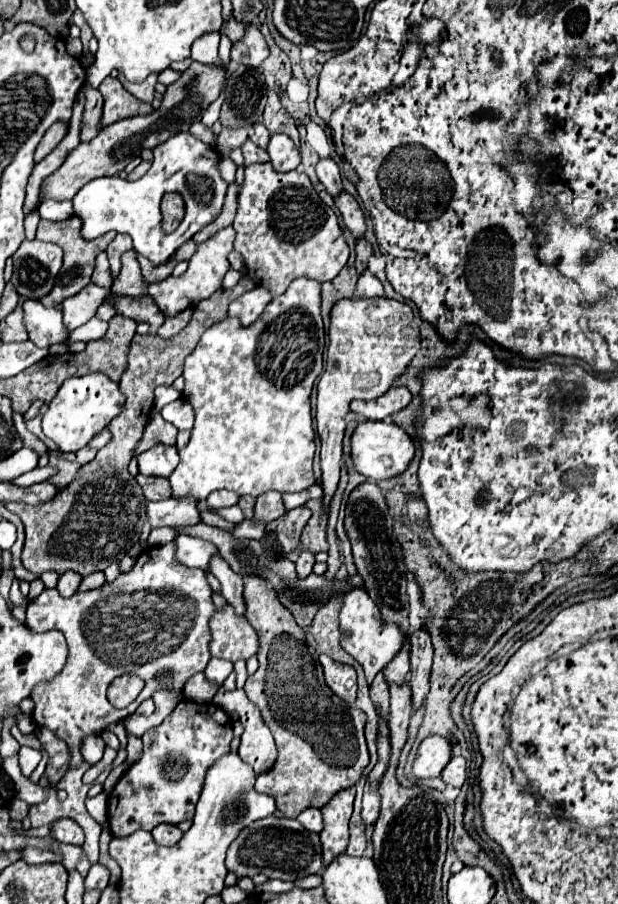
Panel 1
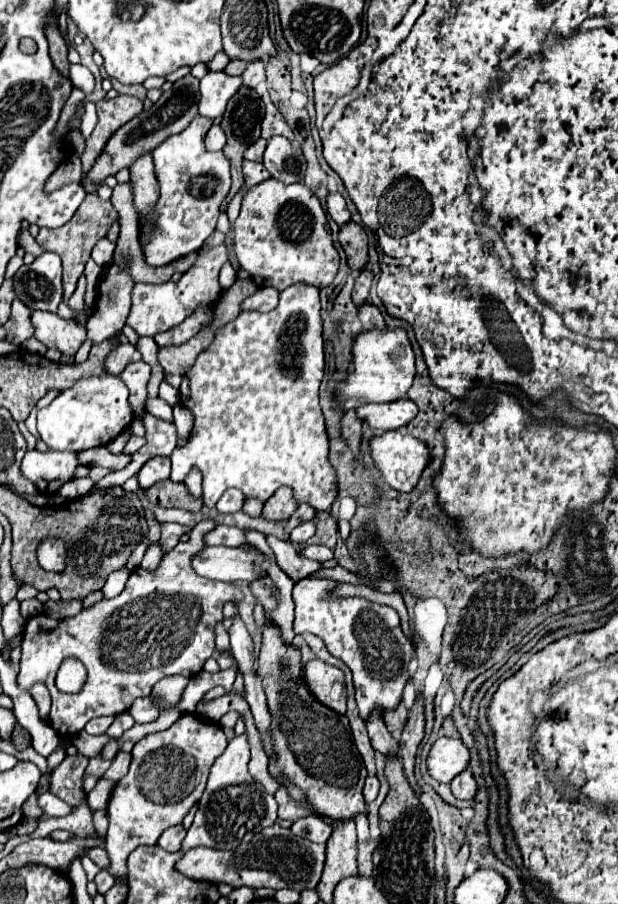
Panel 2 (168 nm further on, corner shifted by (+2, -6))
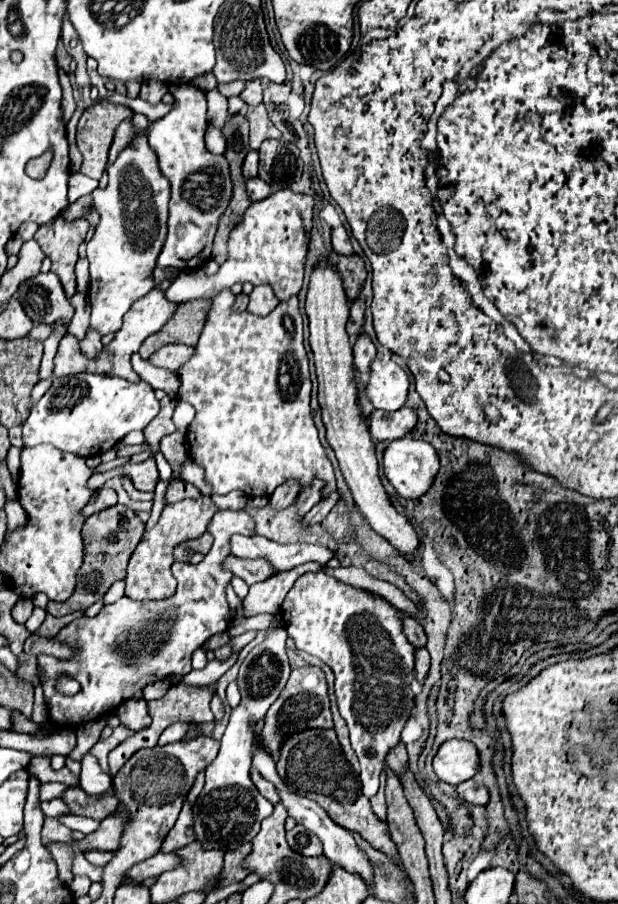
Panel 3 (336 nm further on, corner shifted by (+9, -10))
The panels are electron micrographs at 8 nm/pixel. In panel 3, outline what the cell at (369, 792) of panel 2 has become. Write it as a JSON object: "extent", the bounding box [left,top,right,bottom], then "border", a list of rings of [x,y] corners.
{"extent":[282,571,414,797],"border":[[[322,571],[318,573],[304,573],[296,579],[292,589],[288,591],[282,603],[282,617],[288,629],[288,635],[296,641],[296,647],[322,659],[326,665],[332,667],[336,681],[336,701],[340,715],[346,719],[350,729],[352,747],[360,759],[360,779],[362,779],[362,793],[366,797],[374,797],[378,791],[378,777],[390,747],[400,741],[400,731],[414,709],[414,647],[402,633],[402,621],[398,611],[392,609],[384,599],[370,597],[364,589],[356,589],[346,585]]]}

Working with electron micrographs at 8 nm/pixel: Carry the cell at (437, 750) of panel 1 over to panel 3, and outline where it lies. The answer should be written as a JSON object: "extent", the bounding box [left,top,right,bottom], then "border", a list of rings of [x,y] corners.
{"extent":[432,739,478,785],"border":[[[464,739],[444,741],[438,753],[434,755],[432,769],[440,781],[458,785],[476,775],[478,751],[470,741],[464,741]]]}

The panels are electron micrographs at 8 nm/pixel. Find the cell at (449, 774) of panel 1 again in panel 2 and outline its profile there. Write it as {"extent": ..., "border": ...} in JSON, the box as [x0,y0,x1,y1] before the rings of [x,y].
{"extent":[451,769,477,799],"border":[[[469,769],[457,775],[457,779],[451,781],[451,791],[457,799],[473,799],[477,795],[477,781]]]}

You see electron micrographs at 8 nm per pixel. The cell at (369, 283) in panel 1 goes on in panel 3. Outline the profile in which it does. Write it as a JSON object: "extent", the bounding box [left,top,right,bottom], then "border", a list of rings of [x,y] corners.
{"extent":[354,333,376,375],"border":[[[360,333],[354,341],[354,363],[362,375],[368,375],[370,361],[376,357],[376,347],[366,333]]]}

